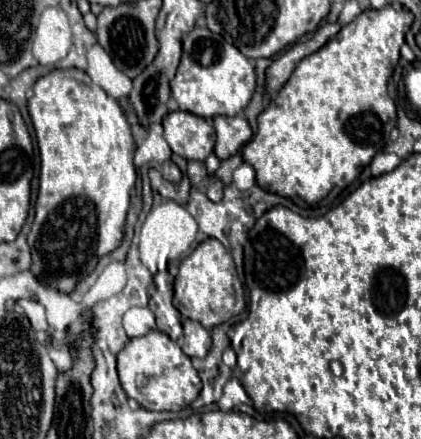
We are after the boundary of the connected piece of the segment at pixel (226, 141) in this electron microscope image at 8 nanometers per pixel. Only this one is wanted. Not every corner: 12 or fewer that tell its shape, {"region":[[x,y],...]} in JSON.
{"region":[[217,115],[215,155],[227,159],[249,139],[251,127],[243,117]]}

